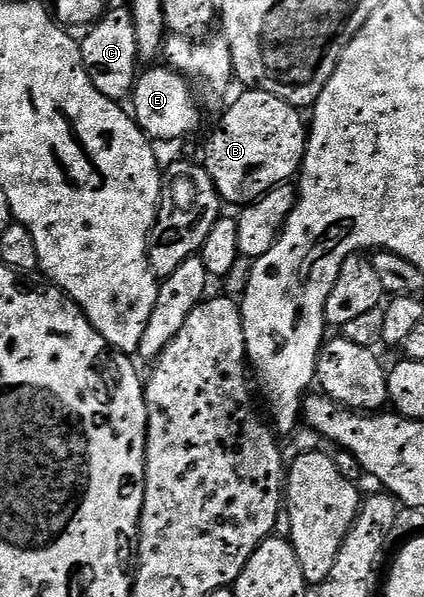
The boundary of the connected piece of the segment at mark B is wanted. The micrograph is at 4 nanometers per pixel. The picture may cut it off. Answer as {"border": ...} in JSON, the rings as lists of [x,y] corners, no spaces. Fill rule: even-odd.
{"border":[[[246,89],[229,106],[229,111],[221,118],[221,123],[213,130],[209,138],[209,147],[205,150],[203,165],[217,189],[217,195],[222,203],[241,202],[248,204],[257,198],[262,198],[271,188],[290,181],[289,177],[296,175],[305,158],[307,141],[307,122],[301,119],[302,111],[291,105],[287,100],[279,100],[271,92]]]}

